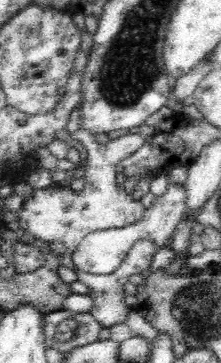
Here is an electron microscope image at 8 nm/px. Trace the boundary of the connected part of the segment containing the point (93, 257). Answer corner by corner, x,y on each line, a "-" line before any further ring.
170,184
164,190
164,194
156,196
156,200
148,206
142,222
132,224
130,228
124,228
124,230
104,230
104,232
88,234
80,242
80,246
74,250
72,264
78,266
84,272
90,272
90,274
112,274
112,272
116,272
120,268
126,252
132,248
132,244
138,238
140,240
148,238
148,240
154,240
158,246
162,246
166,242
166,238
172,234
172,230
178,228
184,214
188,212
188,200
190,200
190,192
188,192
186,184
184,186
182,184

